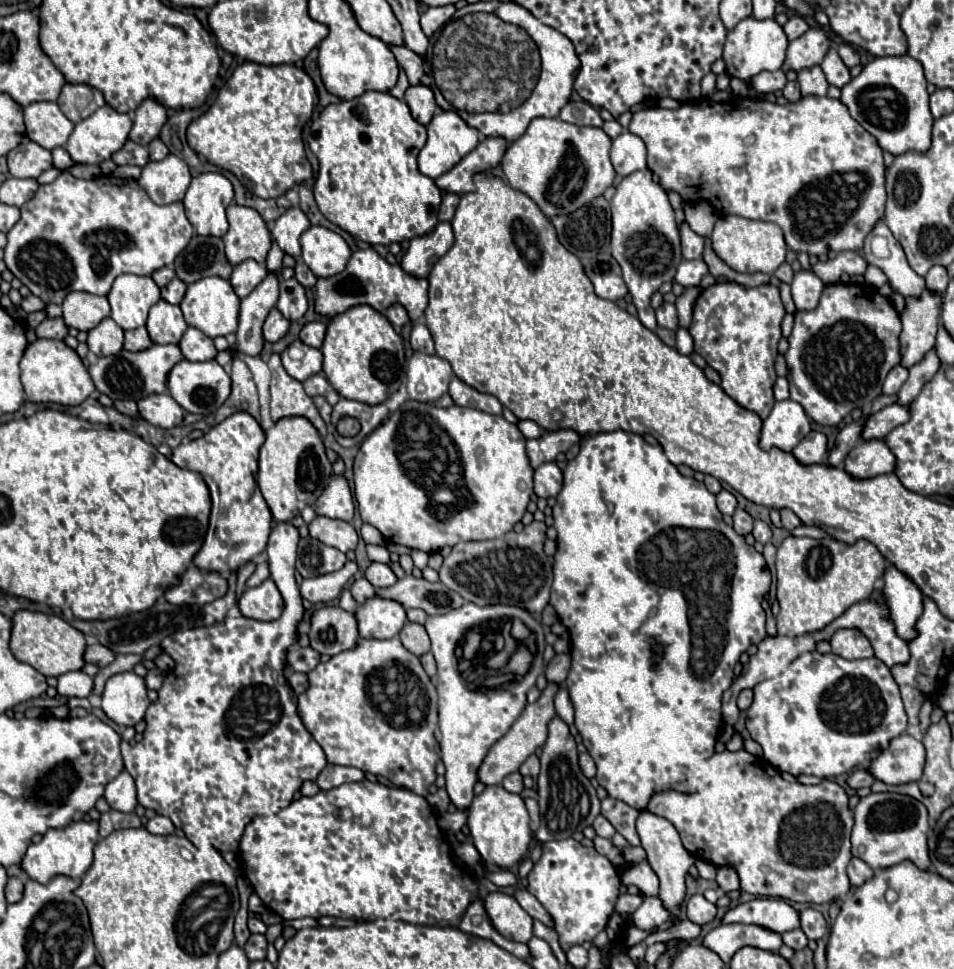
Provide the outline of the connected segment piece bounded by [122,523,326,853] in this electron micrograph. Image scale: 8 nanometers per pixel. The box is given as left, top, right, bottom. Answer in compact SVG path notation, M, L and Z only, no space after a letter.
M274 523L272 533L270 533L270 541L266 547L266 555L268 555L268 567L270 567L270 577L274 579L276 587L280 589L282 597L284 597L284 611L278 619L274 621L256 621L256 619L246 619L246 617L226 617L222 623L210 625L210 627L196 627L196 629L188 629L188 631L178 631L170 637L166 637L160 645L162 649L176 661L176 667L166 675L162 689L158 691L160 699L156 703L152 703L144 715L146 719L146 729L144 729L144 737L140 743L136 745L128 745L122 743L122 757L124 757L124 765L126 771L134 777L136 781L136 789L138 789L138 803L146 809L154 809L158 815L170 817L172 823L184 831L184 835L198 847L204 849L206 845L212 845L214 849L218 849L220 853L226 851L238 851L240 847L240 837L244 833L244 827L258 815L276 815L278 809L286 807L294 793L300 789L302 781L310 779L316 781L318 773L326 767L326 757L322 747L312 739L312 735L306 731L306 727L300 721L300 715L296 711L296 693L290 689L286 677L284 677L284 663L286 663L286 647L296 643L296 625L302 619L304 607L302 607L302 597L294 579L294 563L296 563L296 547L300 541L300 533L292 523Z

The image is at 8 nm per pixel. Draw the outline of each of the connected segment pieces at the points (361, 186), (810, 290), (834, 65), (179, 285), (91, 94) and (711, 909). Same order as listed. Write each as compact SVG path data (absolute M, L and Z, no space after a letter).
M366 91L364 95L332 103L322 109L320 117L310 127L308 145L320 161L318 179L314 185L314 197L322 215L348 231L350 235L370 245L390 245L410 241L418 235L430 233L438 223L438 207L442 191L434 179L422 175L416 165L416 157L426 143L426 127L412 119L406 101L392 97L390 93Z
M800 271L792 281L792 297L796 303L796 311L810 311L820 301L824 283L812 271Z
M834 47L828 49L828 55L824 57L824 61L820 63L826 79L830 85L836 85L836 87L844 87L848 81L850 81L850 71L848 67L842 63L840 55L836 53Z
M174 277L174 279L168 283L168 287L162 287L160 291L162 291L162 299L164 299L164 301L168 301L168 303L172 303L172 305L178 305L178 303L182 301L184 293L186 293L186 285L184 285L178 277Z
M66 83L58 97L58 107L72 123L86 119L88 115L92 115L96 109L100 109L104 105L106 103L104 103L102 93L90 85Z
M692 895L686 903L686 913L696 925L706 925L716 917L716 905L706 901L704 895Z

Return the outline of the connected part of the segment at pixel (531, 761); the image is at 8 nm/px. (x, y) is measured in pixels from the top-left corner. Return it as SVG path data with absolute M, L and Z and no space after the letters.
M530 755L530 757L522 763L520 773L522 773L522 775L530 775L532 779L536 779L538 773L540 773L540 761L538 761L538 757L536 757L536 755Z

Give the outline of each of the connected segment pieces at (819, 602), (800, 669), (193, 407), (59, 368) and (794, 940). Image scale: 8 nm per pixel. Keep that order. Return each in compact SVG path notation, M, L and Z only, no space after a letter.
M786 537L776 553L776 599L780 603L776 617L778 635L800 637L826 627L850 605L868 599L884 569L886 559L876 545L864 539L846 545L832 537Z
M814 651L800 655L782 675L754 687L746 729L778 771L824 779L876 759L890 739L906 731L906 711L898 685L880 659L848 661Z
M182 359L182 363L176 363L168 375L168 391L184 411L212 415L230 395L230 377L214 359L200 363Z
M36 339L24 351L20 371L26 399L32 403L60 403L74 407L80 405L86 397L90 397L90 393L96 389L78 353L58 339Z
M800 929L786 931L782 937L784 937L784 943L786 943L788 947L792 947L794 951L800 951L800 949L804 949L804 947L806 947L806 943L808 943L808 939L806 939L804 931L800 931Z

